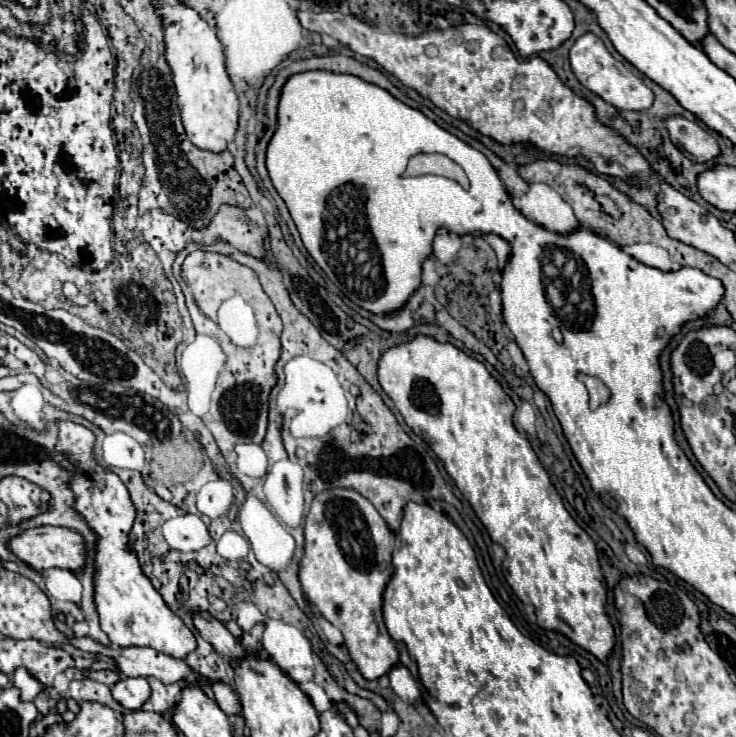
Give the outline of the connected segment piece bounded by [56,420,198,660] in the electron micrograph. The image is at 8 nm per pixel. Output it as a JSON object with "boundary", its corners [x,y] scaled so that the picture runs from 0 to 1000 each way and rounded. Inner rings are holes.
{"boundary":[[[82,570],[79,573],[79,613],[90,613],[95,624],[109,632],[101,646],[98,665],[103,670],[101,689],[117,703],[120,714],[130,722],[130,822],[136,833],[139,855],[147,860],[149,871],[163,879],[174,877],[201,877],[215,885],[223,885],[239,896],[250,896],[258,885],[266,882],[266,866],[261,855],[223,820],[220,809],[209,801],[204,787],[190,773],[185,754],[174,746],[174,722],[182,708],[182,684],[177,681],[177,670],[163,649],[152,640],[130,632],[125,621],[128,589],[114,578]],[[125,646],[125,649],[122,649]]]}

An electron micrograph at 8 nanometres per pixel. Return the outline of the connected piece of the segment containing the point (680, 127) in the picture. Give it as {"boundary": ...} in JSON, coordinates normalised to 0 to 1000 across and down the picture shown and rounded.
{"boundary":[[[908,157],[905,174],[910,179],[910,190],[916,193],[916,198],[935,206],[938,214],[946,220],[959,220],[978,209],[976,193],[946,166],[932,163],[929,157]]]}

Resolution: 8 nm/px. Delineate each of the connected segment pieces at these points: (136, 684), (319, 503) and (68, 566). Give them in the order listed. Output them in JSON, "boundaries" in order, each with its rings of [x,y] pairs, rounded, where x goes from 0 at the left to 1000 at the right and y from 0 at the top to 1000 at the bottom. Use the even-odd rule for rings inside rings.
{"boundaries":[[[[166,920],[152,931],[152,944],[171,963],[190,963],[190,958],[204,947],[204,931],[198,920]]],[[[443,665],[427,676],[424,689],[416,697],[413,727],[416,738],[408,771],[408,790],[416,814],[427,820],[429,828],[465,858],[467,877],[473,879],[476,893],[486,904],[486,912],[497,923],[511,923],[527,915],[541,898],[538,871],[530,866],[519,841],[519,806],[535,779],[535,725],[530,722],[514,692],[508,692],[508,687],[484,665]]],[[[54,714],[54,716],[43,716],[35,719],[33,725],[22,727],[14,733],[14,746],[33,760],[35,765],[41,765],[46,773],[63,773],[63,771],[84,771],[84,773],[95,773],[95,776],[111,776],[111,771],[117,768],[117,741],[111,727],[98,719],[98,716],[82,716],[82,714]]]]}

